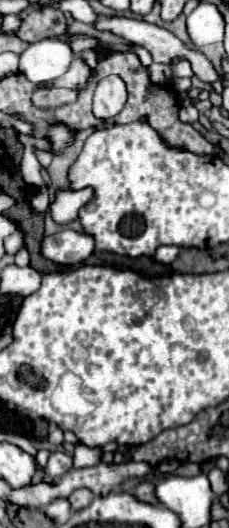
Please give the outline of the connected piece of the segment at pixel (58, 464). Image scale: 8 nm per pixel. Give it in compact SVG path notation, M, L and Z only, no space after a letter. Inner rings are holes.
M52 452L50 454L50 460L46 464L46 472L52 476L52 478L60 478L64 472L68 472L72 468L72 458L64 452Z

